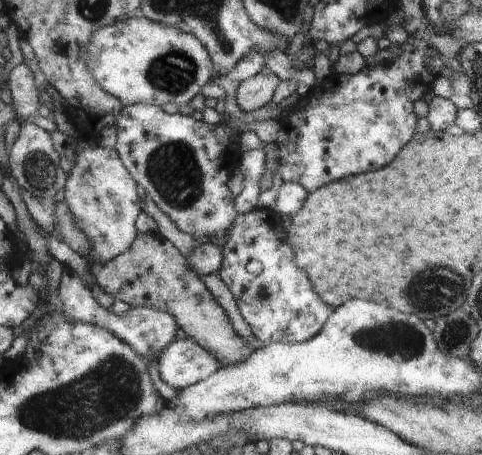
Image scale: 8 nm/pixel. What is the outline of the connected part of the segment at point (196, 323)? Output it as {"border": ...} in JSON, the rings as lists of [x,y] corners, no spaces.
{"border":[[[155,232],[151,235],[149,235],[149,233],[140,233],[138,241],[135,243],[134,247],[131,247],[130,251],[127,251],[126,254],[121,255],[119,258],[116,258],[109,263],[101,263],[99,267],[95,269],[95,275],[97,275],[97,283],[103,288],[103,290],[114,296],[117,300],[122,300],[132,307],[157,307],[162,311],[169,311],[172,315],[175,315],[176,324],[179,325],[180,329],[182,329],[190,339],[192,338],[194,341],[201,344],[202,347],[209,349],[209,351],[213,351],[215,355],[219,357],[219,360],[222,361],[223,367],[226,367],[227,365],[233,366],[234,364],[245,361],[258,345],[257,343],[247,343],[247,339],[242,339],[242,337],[234,331],[234,327],[230,323],[230,319],[226,315],[226,311],[222,307],[222,304],[219,303],[218,299],[215,298],[215,295],[211,292],[211,289],[209,289],[209,287],[203,282],[202,277],[199,277],[197,272],[191,267],[191,265],[189,265],[187,256],[174,246],[169,239],[162,236],[160,232]]]}

